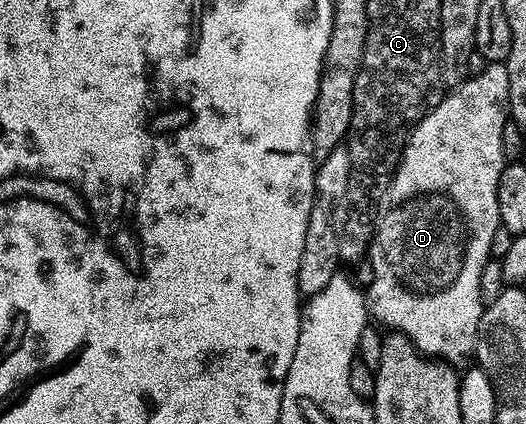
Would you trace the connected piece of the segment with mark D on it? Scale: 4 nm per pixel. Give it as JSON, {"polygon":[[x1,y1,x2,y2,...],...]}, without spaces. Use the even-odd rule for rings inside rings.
{"polygon":[[491,61,479,74,466,79,465,82,453,87,443,97,442,103,431,110,424,120,416,126,410,138,406,141,406,149,402,151,402,161,399,162,390,187,386,190,384,205,381,207,382,219,376,222,376,241,370,245,368,264,374,268,374,279,368,289,368,310,371,315,379,318,379,323,394,324,404,334,408,335,411,342,423,351,434,356,450,356,455,350,458,354,469,355,474,349,474,340,478,336,478,321,484,309,480,298,480,272,483,271,487,259,491,257,489,244,492,234,500,226,498,220,498,201,496,200,496,184,500,184,500,172,507,165,508,159,504,156,500,136,504,133,504,124,508,121,510,108,510,85,508,84,508,68,505,61]]}

